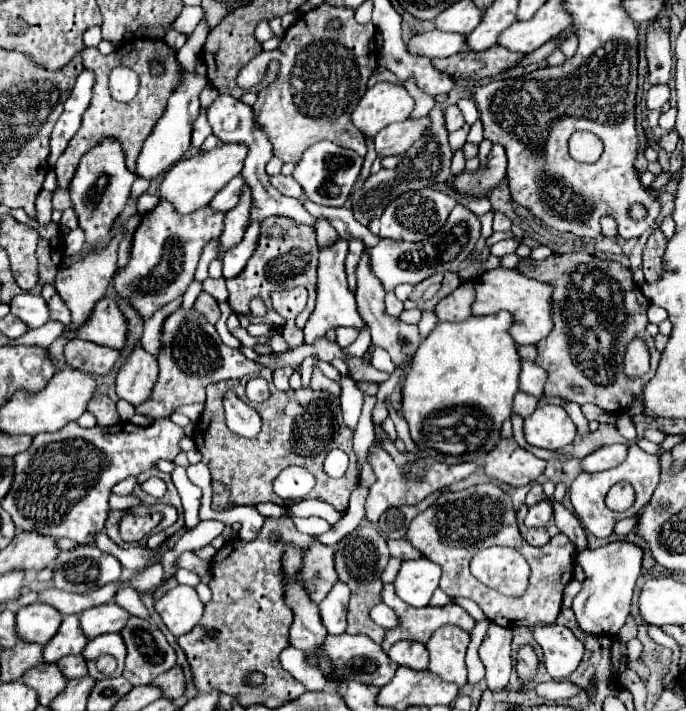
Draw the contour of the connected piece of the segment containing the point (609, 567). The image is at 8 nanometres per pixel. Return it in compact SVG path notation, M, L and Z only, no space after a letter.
M616 541L594 551L584 549L576 561L586 571L582 591L572 601L572 611L576 615L578 627L590 635L616 635L630 613L634 585L640 575L642 549L626 541Z

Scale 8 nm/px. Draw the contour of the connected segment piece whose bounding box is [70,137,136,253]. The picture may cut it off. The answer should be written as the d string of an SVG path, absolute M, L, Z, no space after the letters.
M104 137L104 141L100 141L94 149L90 149L80 159L76 175L70 183L70 197L74 203L74 211L78 213L78 219L80 219L80 227L86 233L84 253L90 251L90 247L104 243L104 239L108 237L114 225L114 219L120 215L120 211L128 201L128 193L134 179L136 175L126 167L122 145L114 137Z

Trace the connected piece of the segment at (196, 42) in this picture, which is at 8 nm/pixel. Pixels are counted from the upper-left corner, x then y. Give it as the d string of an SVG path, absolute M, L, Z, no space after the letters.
M202 19L202 21L196 25L194 33L190 35L185 45L177 51L177 59L188 71L195 72L196 65L200 61L199 57L201 55L202 47L206 41L207 35L208 25L206 25L206 21Z

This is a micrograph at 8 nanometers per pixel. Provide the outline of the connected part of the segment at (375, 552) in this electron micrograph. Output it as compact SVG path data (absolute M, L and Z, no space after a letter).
M362 527L352 531L350 535L346 535L338 545L336 545L336 573L340 577L340 581L344 581L350 589L350 607L348 607L348 629L346 633L356 635L356 633L364 633L368 635L372 641L382 641L386 629L382 629L380 625L376 625L370 619L370 609L374 605L380 603L380 589L382 589L382 581L380 575L388 563L390 555L388 555L388 545L386 539L374 529L374 527Z

